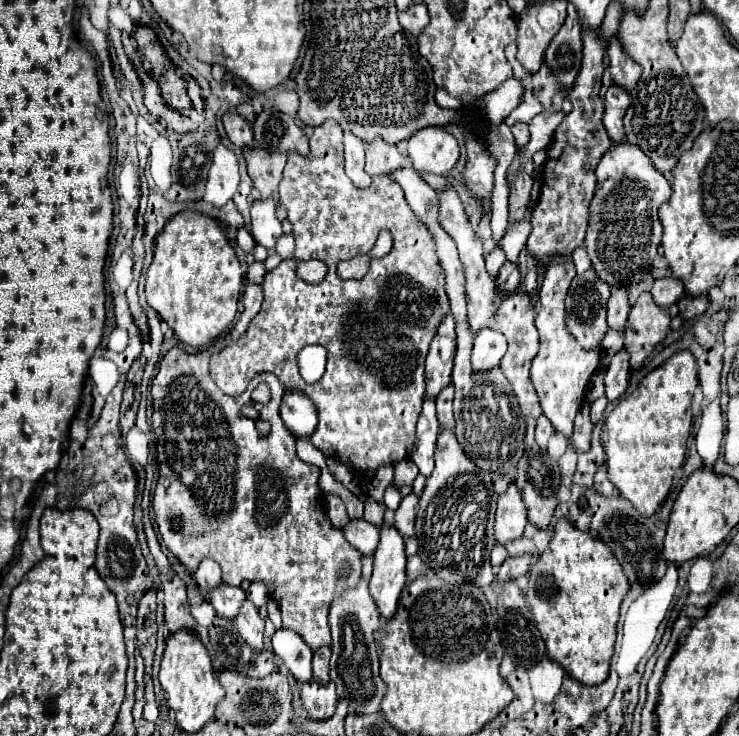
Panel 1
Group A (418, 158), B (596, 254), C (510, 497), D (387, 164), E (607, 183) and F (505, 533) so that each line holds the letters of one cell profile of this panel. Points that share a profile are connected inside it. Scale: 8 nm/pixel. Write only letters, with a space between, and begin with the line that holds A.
A
B E
C F
D

